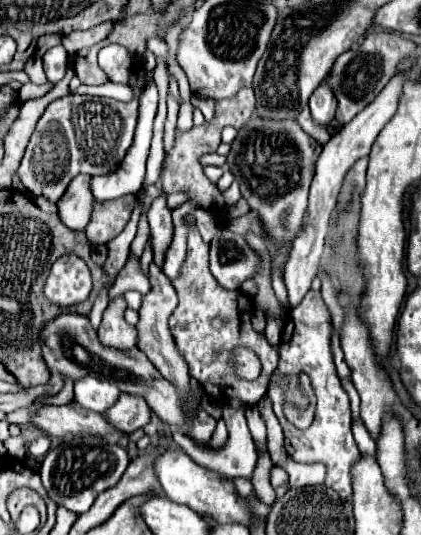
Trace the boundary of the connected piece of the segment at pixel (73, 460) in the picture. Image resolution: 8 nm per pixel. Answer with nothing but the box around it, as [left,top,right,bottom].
[40,437,130,515]

